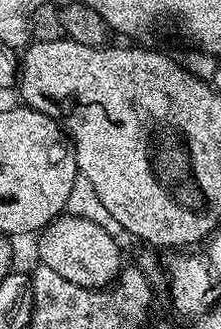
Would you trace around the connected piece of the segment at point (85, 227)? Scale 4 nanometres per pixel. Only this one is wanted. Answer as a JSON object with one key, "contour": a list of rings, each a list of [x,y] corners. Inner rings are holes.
{"contour":[[[62,213],[40,232],[37,243],[39,262],[47,265],[47,269],[55,269],[55,273],[63,276],[63,281],[71,281],[71,285],[83,285],[104,289],[117,281],[123,270],[121,263],[121,247],[111,233],[107,233],[100,225],[82,217]]]}

